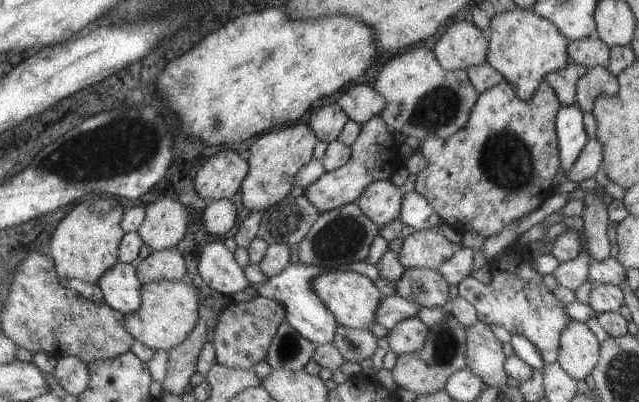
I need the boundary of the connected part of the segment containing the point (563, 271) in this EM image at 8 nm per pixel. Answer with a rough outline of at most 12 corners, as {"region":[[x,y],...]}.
{"region":[[582,240],[580,254],[552,272],[557,285],[575,291],[587,282],[590,258]]}

